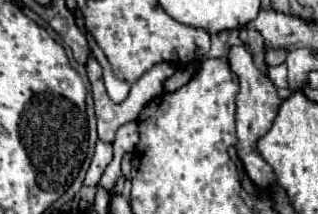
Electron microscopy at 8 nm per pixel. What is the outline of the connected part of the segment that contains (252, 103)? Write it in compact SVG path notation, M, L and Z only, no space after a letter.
M234 45L230 47L230 53L228 53L228 63L232 67L232 71L238 75L240 79L240 91L238 91L238 97L236 97L236 137L238 137L238 143L236 143L236 149L238 149L238 155L244 163L244 169L246 173L250 175L250 179L264 191L264 187L272 185L274 183L274 171L272 167L264 161L264 157L258 153L256 149L256 141L266 135L272 127L272 121L278 113L278 105L280 105L280 99L276 97L276 87L272 85L272 81L262 75L254 61L252 61L252 55L250 51L244 47L244 45Z

